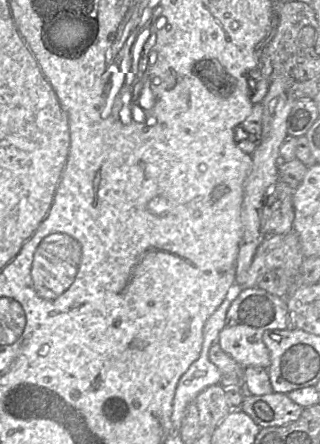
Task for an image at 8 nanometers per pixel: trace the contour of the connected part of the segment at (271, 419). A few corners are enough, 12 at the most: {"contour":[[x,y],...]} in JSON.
{"contour":[[284,393],[247,394],[238,408],[259,427],[296,421],[303,407]]}

